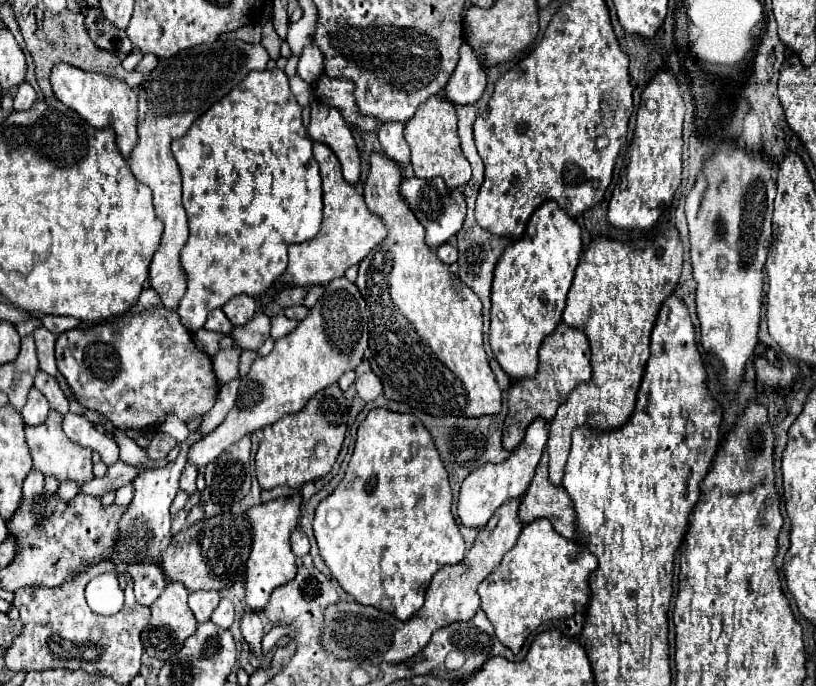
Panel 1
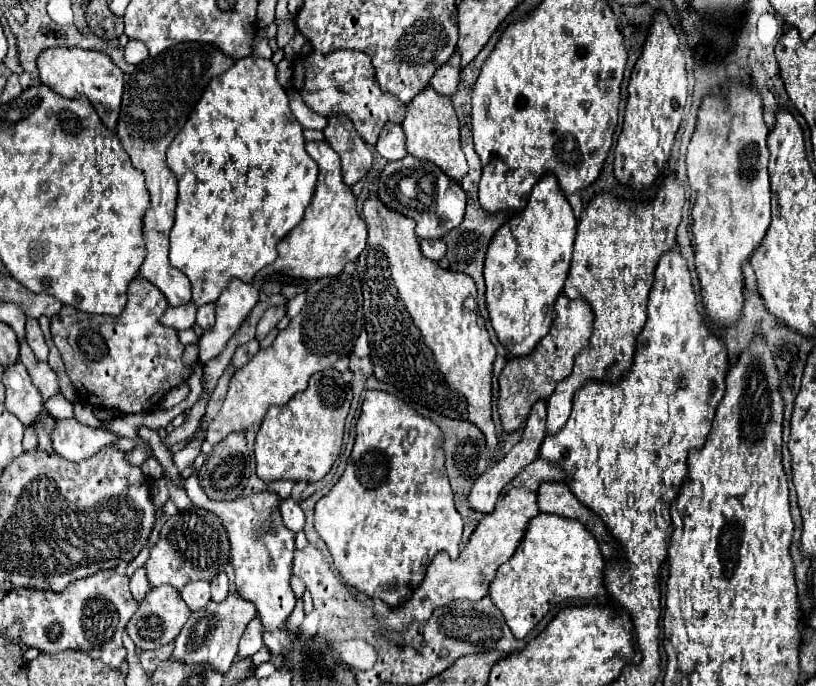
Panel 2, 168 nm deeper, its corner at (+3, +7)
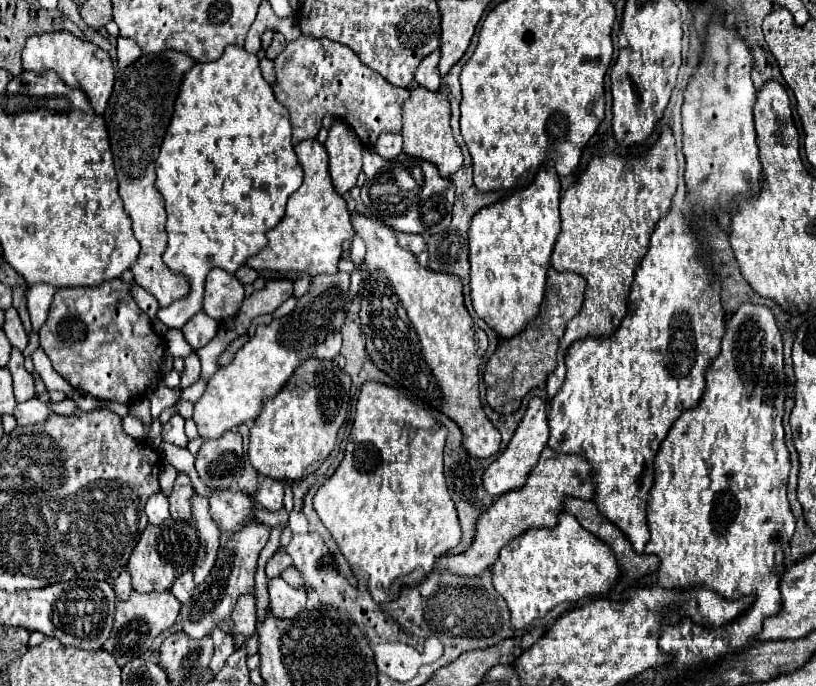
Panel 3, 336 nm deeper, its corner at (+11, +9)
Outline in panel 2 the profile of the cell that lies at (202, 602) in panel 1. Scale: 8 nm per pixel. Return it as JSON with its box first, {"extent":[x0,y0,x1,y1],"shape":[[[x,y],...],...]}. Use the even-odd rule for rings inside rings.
{"extent":[181,582,209,610],"shape":[[[191,582],[181,590],[181,598],[185,600],[185,604],[189,606],[189,610],[199,610],[203,608],[209,600],[209,582]]]}

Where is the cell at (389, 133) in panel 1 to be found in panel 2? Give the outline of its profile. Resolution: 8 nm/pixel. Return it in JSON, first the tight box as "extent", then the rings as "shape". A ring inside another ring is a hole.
{"extent":[375,122,407,162],"shape":[[[391,122],[385,124],[385,128],[381,130],[381,136],[379,136],[379,142],[377,142],[375,148],[389,162],[401,160],[407,154],[405,136],[403,136],[401,126],[399,124],[391,124]]]}

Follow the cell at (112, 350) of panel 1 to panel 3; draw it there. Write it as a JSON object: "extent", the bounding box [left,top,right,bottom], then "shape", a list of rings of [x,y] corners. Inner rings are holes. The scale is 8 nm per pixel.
{"extent":[39,278,165,404],"shape":[[[117,278],[101,284],[99,288],[63,288],[57,290],[53,296],[49,318],[39,330],[41,348],[49,356],[53,368],[81,394],[91,394],[95,398],[105,398],[119,404],[131,404],[141,400],[151,388],[151,384],[159,380],[165,340],[153,330],[151,318],[137,306],[131,288],[131,282]],[[77,302],[89,304],[89,308],[85,312],[79,312]]]}

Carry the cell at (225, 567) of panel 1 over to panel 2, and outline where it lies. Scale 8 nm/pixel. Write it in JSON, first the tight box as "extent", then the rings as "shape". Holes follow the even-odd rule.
{"extent":[145,508,229,590],"shape":[[[191,508],[181,510],[175,516],[167,518],[167,522],[159,532],[159,540],[151,548],[151,554],[145,562],[145,570],[151,586],[169,584],[181,590],[187,582],[211,580],[227,562],[229,562],[229,542],[227,532],[221,526],[221,520],[213,512]]]}

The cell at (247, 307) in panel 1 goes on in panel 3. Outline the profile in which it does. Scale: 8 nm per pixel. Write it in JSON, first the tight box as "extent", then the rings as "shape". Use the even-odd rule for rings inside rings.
{"extent":[203,270,243,320],"shape":[[[211,270],[207,276],[205,284],[205,304],[203,310],[215,318],[215,320],[225,320],[231,318],[239,312],[241,302],[243,302],[243,286],[241,282],[225,272],[225,270]]]}

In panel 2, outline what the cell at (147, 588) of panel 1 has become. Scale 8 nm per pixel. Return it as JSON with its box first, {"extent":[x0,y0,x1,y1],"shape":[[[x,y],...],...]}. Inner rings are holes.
{"extent":[131,568,151,602],"shape":[[[139,568],[139,570],[133,574],[133,578],[131,578],[131,594],[133,594],[133,598],[135,598],[137,602],[141,602],[143,596],[145,596],[149,590],[151,590],[151,586],[149,586],[149,582],[147,582],[145,568]]]}

